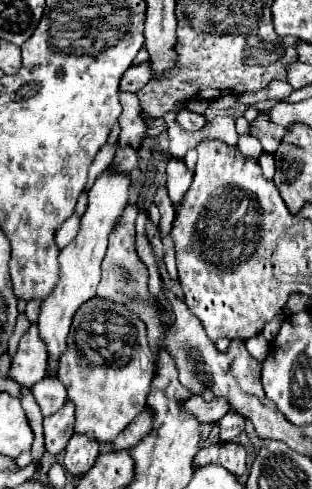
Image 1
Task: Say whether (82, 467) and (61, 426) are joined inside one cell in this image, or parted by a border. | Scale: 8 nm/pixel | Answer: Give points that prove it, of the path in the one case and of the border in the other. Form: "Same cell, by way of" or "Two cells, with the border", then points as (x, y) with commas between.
Two cells, with the border (61, 456), (63, 451), (66, 449), (66, 446), (68, 445), (69, 437), (72, 437), (75, 433)

